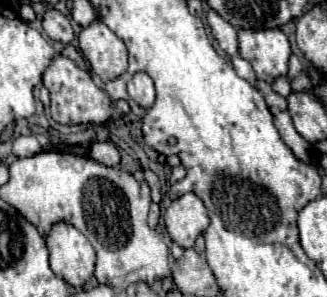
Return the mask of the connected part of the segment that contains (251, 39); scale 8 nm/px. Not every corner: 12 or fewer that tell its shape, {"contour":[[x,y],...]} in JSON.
{"contour":[[238,29],[238,53],[256,79],[288,73],[280,29]]}

